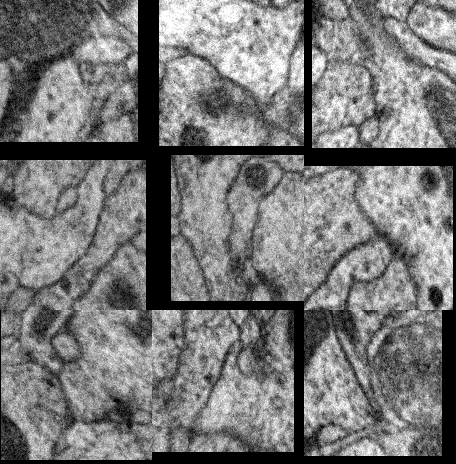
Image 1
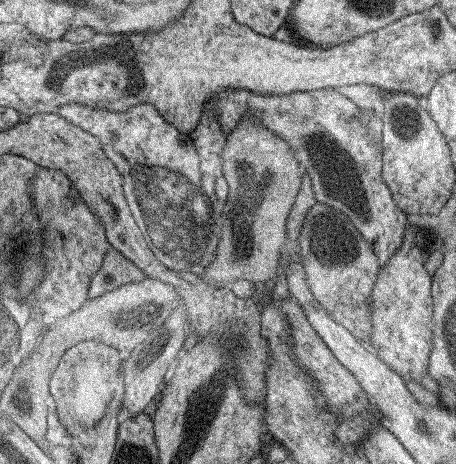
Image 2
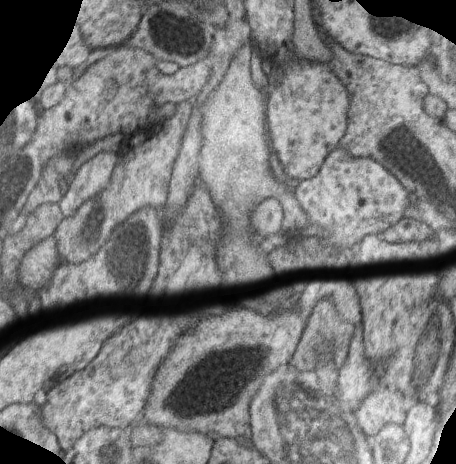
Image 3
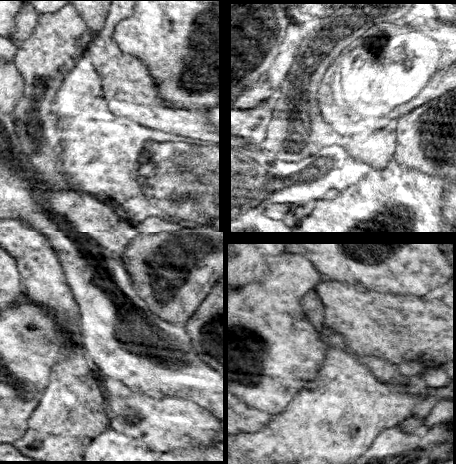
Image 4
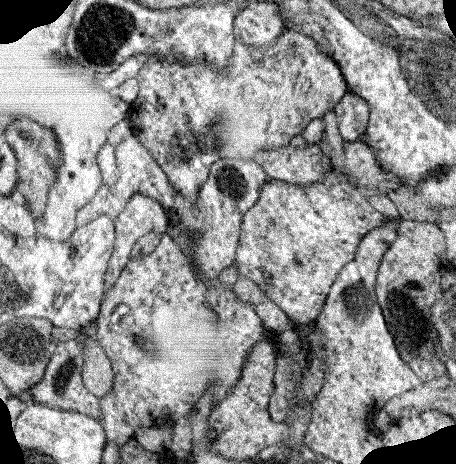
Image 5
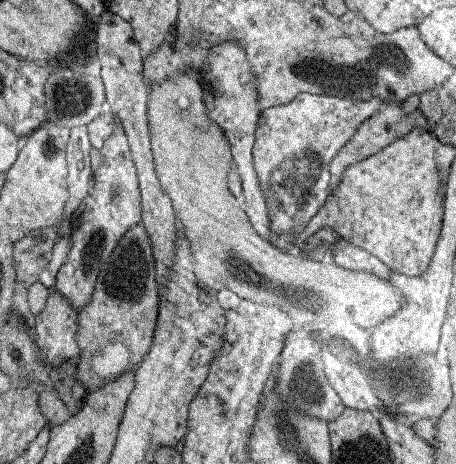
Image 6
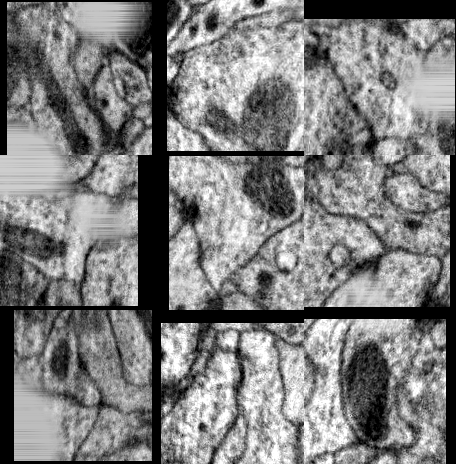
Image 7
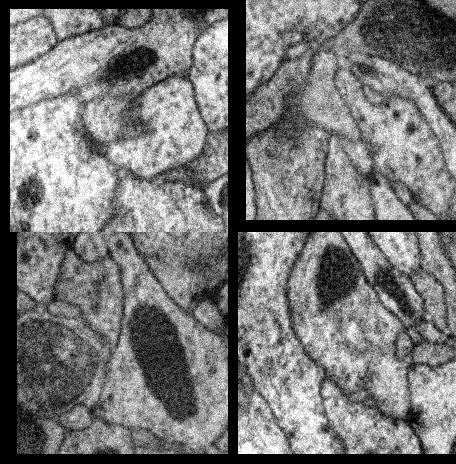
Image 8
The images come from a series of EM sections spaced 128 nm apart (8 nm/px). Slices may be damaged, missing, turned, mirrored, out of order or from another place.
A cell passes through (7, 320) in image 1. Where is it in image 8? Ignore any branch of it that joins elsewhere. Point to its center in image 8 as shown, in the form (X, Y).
(431, 262)

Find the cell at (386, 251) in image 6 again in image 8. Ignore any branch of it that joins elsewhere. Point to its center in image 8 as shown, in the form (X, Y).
(54, 192)

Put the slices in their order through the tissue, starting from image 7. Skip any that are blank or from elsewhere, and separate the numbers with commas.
7, 5, 1, 8, 3, 6, 2, 4

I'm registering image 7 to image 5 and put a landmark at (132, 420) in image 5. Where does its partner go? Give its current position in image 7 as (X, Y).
(120, 388)

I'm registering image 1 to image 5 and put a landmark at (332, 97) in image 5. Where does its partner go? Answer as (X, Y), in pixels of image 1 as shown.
(359, 111)

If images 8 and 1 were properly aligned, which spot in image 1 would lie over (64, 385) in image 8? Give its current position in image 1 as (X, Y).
(393, 396)

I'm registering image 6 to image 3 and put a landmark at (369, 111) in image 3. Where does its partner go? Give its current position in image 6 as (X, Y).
(280, 44)

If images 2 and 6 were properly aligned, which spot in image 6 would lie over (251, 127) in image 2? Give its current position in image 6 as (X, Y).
(185, 123)

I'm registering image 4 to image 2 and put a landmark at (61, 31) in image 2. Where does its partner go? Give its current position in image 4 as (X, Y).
(2, 77)

